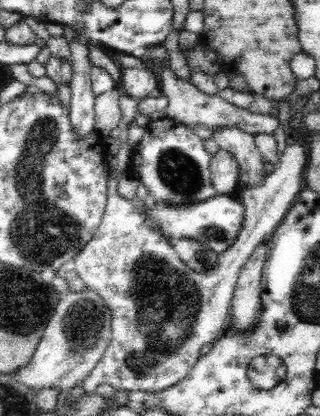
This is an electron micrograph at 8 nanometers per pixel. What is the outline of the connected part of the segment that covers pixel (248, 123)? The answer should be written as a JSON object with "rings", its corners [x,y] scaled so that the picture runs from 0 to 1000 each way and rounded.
{"rings":[[[516,166],[503,175],[503,212],[506,228],[522,236],[525,255],[516,262],[516,281],[538,286],[556,298],[578,298],[591,305],[634,300],[653,308],[663,317],[741,303],[747,313],[784,322],[853,322],[866,310],[872,291],[863,276],[816,276],[784,272],[778,264],[763,264],[734,252],[697,240],[691,231],[644,231],[628,226],[597,200],[559,195],[531,166]]]}

